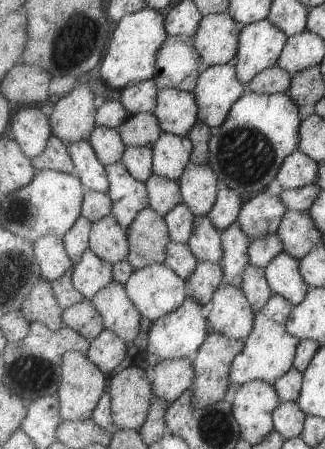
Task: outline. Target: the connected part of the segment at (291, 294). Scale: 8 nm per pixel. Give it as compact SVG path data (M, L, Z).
M285 251L280 253L265 268L267 281L274 293L283 295L293 305L299 305L305 301L309 293L309 284L301 275L301 261Z

